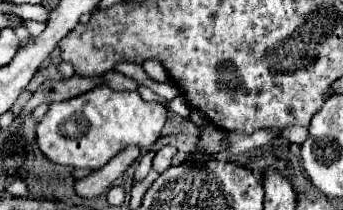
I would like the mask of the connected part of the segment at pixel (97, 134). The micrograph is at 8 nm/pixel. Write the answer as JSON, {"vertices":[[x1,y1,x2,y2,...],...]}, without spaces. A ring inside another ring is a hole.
{"vertices":[[103,85,73,99,53,103,39,121,37,145,51,163,97,171,129,145,151,147,159,139,165,121,167,109,159,103,143,101,139,91,115,91]]}

